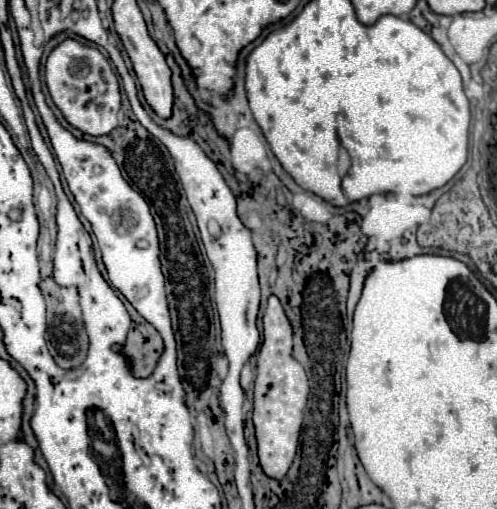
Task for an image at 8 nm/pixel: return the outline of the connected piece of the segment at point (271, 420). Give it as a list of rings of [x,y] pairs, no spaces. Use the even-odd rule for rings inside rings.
[[[275,294],[269,296],[263,314],[263,342],[257,354],[257,380],[255,380],[255,410],[253,426],[259,448],[259,462],[267,476],[283,480],[291,468],[297,452],[299,432],[303,424],[303,410],[309,394],[309,380],[303,366],[291,356],[293,348],[291,324]]]

